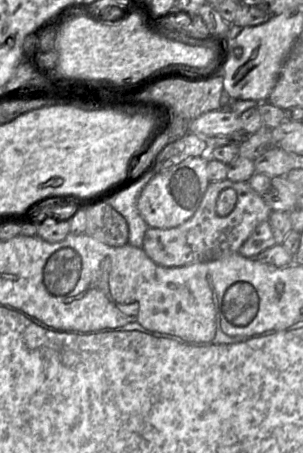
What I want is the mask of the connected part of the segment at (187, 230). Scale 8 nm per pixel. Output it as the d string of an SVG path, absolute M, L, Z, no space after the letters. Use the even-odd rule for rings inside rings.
M228 179L210 182L200 205L189 220L169 229L148 227L142 249L152 261L163 267L184 267L224 259L238 253L256 227L268 220L271 212L270 207L247 182L232 182ZM227 188L237 192L237 203L229 215L220 217L216 213L216 203L219 194Z

